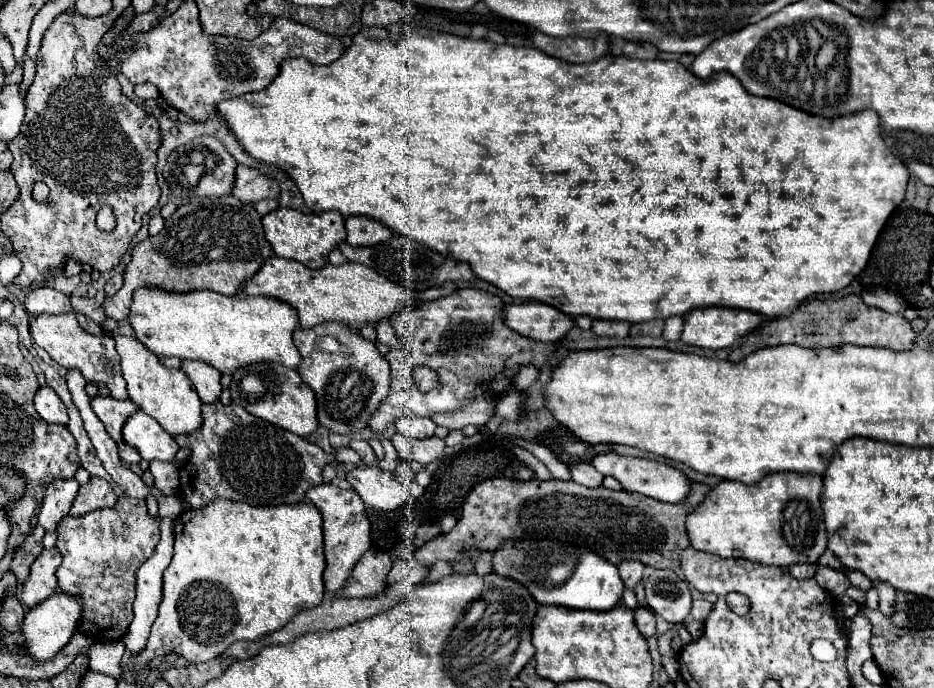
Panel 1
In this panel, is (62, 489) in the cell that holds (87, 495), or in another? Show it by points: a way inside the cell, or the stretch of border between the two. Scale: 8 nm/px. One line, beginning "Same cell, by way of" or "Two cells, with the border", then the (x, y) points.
Two cells, with the border (70, 513), (72, 504), (74, 503), (74, 498), (76, 498), (76, 494), (78, 493), (78, 490), (80, 489), (81, 485)

